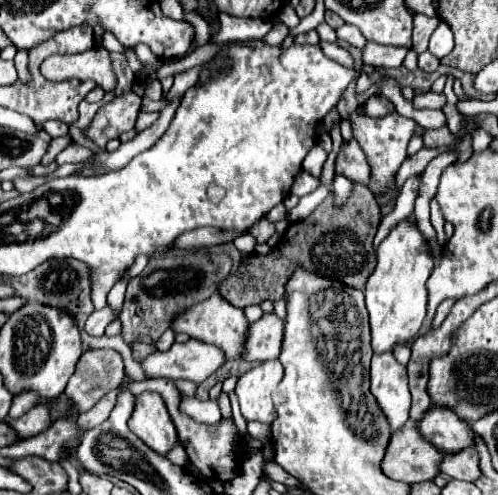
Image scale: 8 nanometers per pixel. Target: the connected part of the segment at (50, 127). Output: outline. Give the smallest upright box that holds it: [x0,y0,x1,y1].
[43,120,69,138]

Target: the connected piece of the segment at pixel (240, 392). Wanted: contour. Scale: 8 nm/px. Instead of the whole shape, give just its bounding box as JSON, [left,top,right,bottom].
[235,361,283,423]

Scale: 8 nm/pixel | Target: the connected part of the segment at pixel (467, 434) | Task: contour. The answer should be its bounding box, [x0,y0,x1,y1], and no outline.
[417,407,475,453]

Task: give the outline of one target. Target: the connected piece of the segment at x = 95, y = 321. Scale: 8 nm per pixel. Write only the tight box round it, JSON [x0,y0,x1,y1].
[85,305,113,337]

